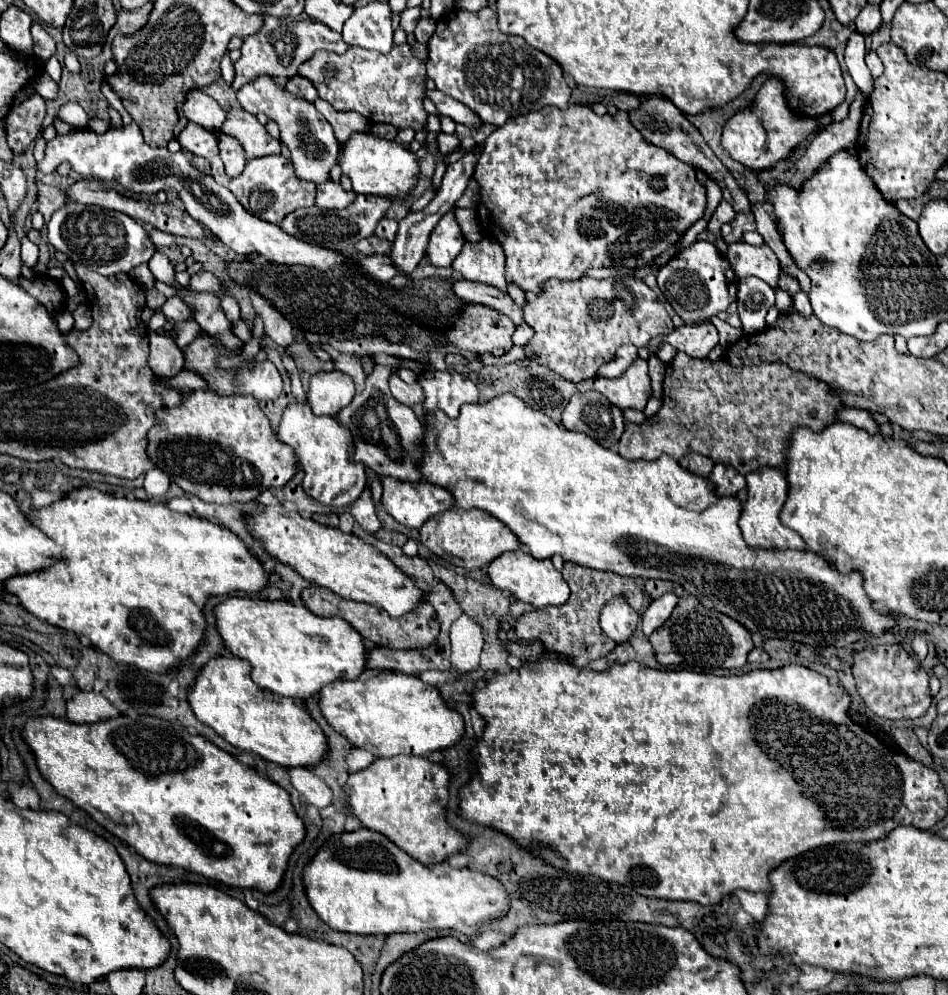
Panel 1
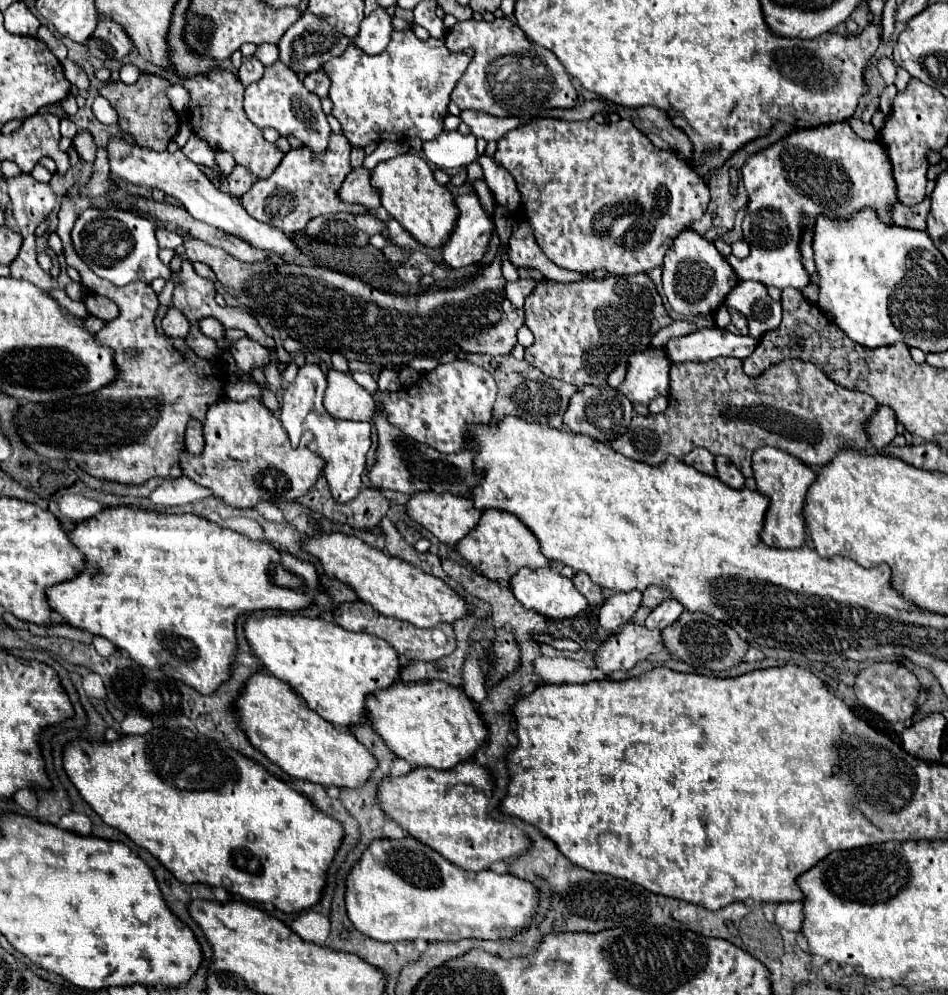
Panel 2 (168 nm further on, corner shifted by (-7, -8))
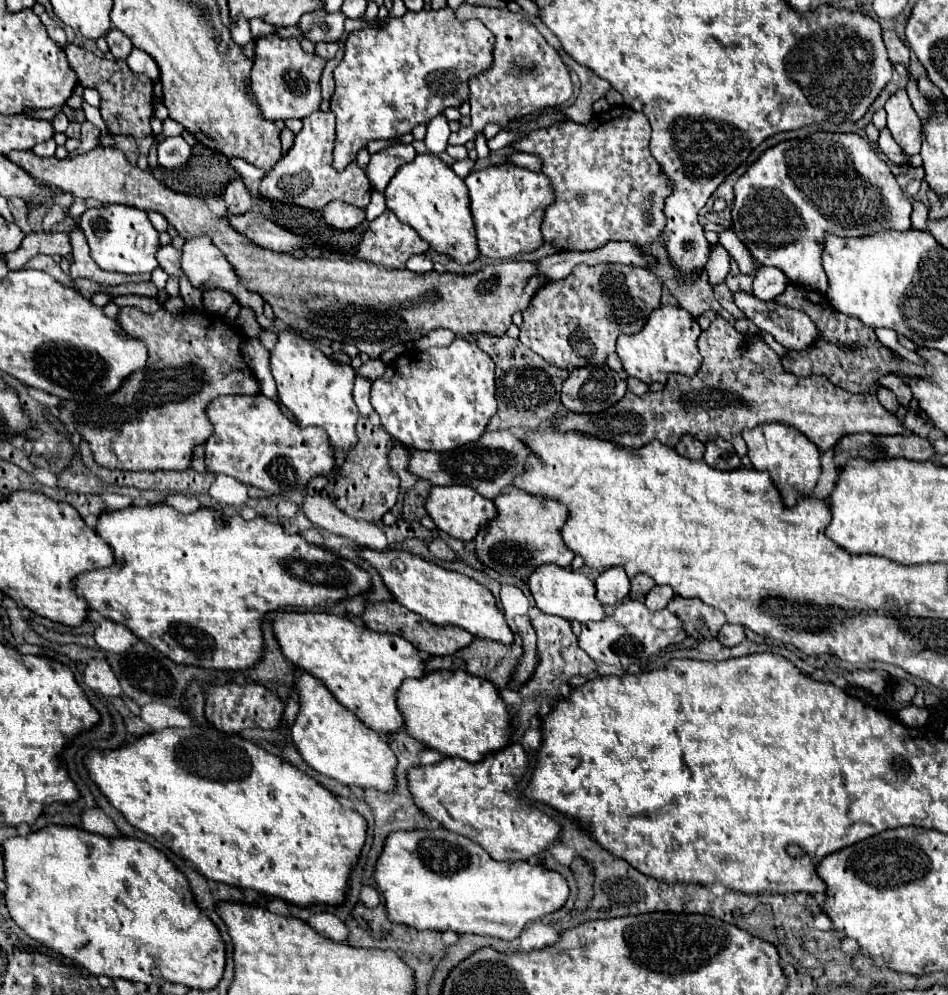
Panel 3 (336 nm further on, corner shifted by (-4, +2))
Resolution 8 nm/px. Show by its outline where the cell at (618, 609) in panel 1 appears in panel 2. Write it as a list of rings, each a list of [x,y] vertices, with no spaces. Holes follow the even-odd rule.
[[[637,590],[613,594],[599,608],[599,624],[607,632],[613,632],[623,622],[631,622],[631,616],[639,608],[639,604],[641,604],[641,592],[637,592]]]

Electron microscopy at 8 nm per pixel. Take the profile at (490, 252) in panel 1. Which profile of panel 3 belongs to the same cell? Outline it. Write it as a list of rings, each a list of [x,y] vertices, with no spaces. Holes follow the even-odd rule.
[[[372,192],[372,200],[370,200],[370,204],[366,206],[368,220],[374,220],[374,218],[376,218],[376,216],[380,216],[384,210],[386,210],[384,194],[382,194],[382,192]]]

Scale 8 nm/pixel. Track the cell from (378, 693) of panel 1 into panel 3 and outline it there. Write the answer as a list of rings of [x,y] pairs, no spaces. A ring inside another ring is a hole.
[[[434,670],[424,674],[422,678],[406,678],[396,692],[396,704],[404,718],[406,734],[424,742],[430,750],[436,750],[438,754],[448,758],[478,762],[482,760],[482,756],[486,756],[486,752],[504,748],[514,728],[508,706],[498,696],[498,688],[490,684],[490,680],[470,676],[468,672],[462,672],[462,670]]]

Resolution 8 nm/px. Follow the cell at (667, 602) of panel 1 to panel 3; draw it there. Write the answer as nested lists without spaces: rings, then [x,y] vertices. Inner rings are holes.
[[[654,586],[648,594],[646,594],[646,608],[652,612],[658,612],[662,608],[668,606],[668,602],[674,598],[674,592],[670,586]]]

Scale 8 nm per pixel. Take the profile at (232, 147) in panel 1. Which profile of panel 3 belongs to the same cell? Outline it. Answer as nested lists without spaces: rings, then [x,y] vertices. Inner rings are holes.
[[[240,178],[232,180],[232,182],[226,186],[224,200],[226,200],[228,212],[234,212],[234,214],[242,214],[242,212],[248,212],[248,210],[252,208],[250,192],[246,190],[246,186],[244,186],[244,182],[242,182]]]

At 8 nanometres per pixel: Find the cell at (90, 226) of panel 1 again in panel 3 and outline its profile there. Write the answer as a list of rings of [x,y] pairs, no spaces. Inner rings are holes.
[[[106,204],[102,208],[90,208],[80,216],[80,230],[88,240],[92,260],[106,272],[150,274],[158,266],[158,232],[154,230],[144,210],[124,204]]]

